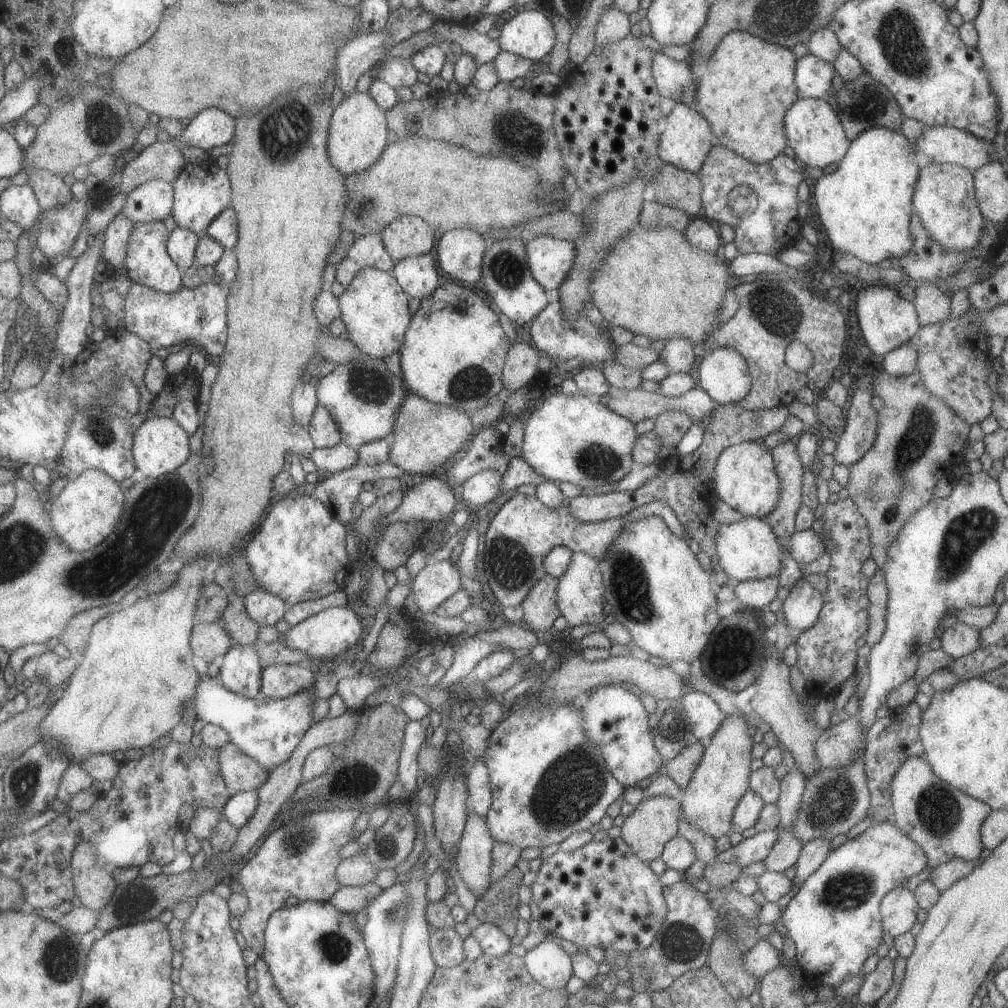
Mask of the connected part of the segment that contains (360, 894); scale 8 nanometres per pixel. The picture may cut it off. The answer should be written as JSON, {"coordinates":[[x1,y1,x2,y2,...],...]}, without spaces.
{"coordinates":[[373,882,363,886,340,886,328,901,341,912,354,915,360,908,366,907,381,891,382,889]]}

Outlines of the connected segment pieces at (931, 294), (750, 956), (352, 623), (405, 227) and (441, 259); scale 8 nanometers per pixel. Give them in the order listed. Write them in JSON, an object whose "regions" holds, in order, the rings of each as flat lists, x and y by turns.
{"regions":[[[915,283,915,298,912,300,920,326,930,325,949,319,950,297,936,284]],[[770,939,759,940,743,955,744,967,755,978,760,979,766,972,783,966,779,957,778,946,773,946]],[[349,606,326,608,297,624,291,625,283,634,284,644,290,649,304,652,311,658,335,657,337,659,359,640,359,636,361,636,359,617,359,614,351,610]],[[403,215,393,219,382,230,382,243,393,262,413,255,429,253,435,244,435,235,422,218]],[[469,229,445,231,437,241,437,266,457,282,480,280,480,264,488,242]]]}

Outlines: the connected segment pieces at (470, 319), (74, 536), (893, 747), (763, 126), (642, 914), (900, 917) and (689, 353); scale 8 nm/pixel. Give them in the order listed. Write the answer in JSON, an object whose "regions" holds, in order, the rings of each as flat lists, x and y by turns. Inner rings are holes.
{"regions":[[[443,282,429,296,420,299,420,306,412,314,400,350,400,374,405,388,425,400,452,406,469,416,489,403,501,390,502,368,511,344,503,333,498,314,489,309,479,294,467,286]],[[87,469,64,485,56,497,46,498,50,523,55,534,71,550,88,551,97,546,119,522,125,497,119,483,97,469]],[[914,701,896,706,889,710,889,714,882,718,876,718,872,725,867,728,864,744,863,764,866,787,869,791,870,803,864,818,857,821,853,827,846,832,846,838,853,838,862,833,867,827,877,824,879,821,892,821,894,812,892,809,892,798,890,793,891,781,901,763,909,757,921,757,924,751,918,728,921,724,922,711]],[[731,31,728,32,717,44,715,50,710,54,706,60,705,72,699,76,699,81,696,84,696,102,697,105,694,109,702,114,706,121,710,124,715,143,732,150,742,156,745,160,751,161,752,163,766,163,772,158,775,158,779,153,782,152,786,146,786,134,784,131,784,114,785,111,798,99,796,95,796,86,794,83,794,70,796,65,795,55,791,49,782,46,775,46,770,42,765,42,762,38,752,35,750,32,745,31]],[[621,838,593,840,571,852,557,850,542,861,538,872,529,883,531,897,528,906,531,918,537,920,546,933,557,934,558,940,569,940,575,946,598,946,603,951,639,951,647,948,661,928,667,910,659,876,649,869,648,863,641,862]],[[899,885,885,893,880,900,879,910,884,932,896,937,915,924,919,908,913,892]],[[675,337,665,341,663,348,658,354,658,360,666,364,669,374,675,373,693,373,693,355,692,344,683,337]]]}

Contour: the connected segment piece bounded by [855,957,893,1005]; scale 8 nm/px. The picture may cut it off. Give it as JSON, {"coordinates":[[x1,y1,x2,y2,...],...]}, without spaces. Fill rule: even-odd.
{"coordinates":[[889,957,878,960,874,970,864,975,864,981,856,994,855,1001,864,1005,875,1004,889,988,893,978,893,961]]}

